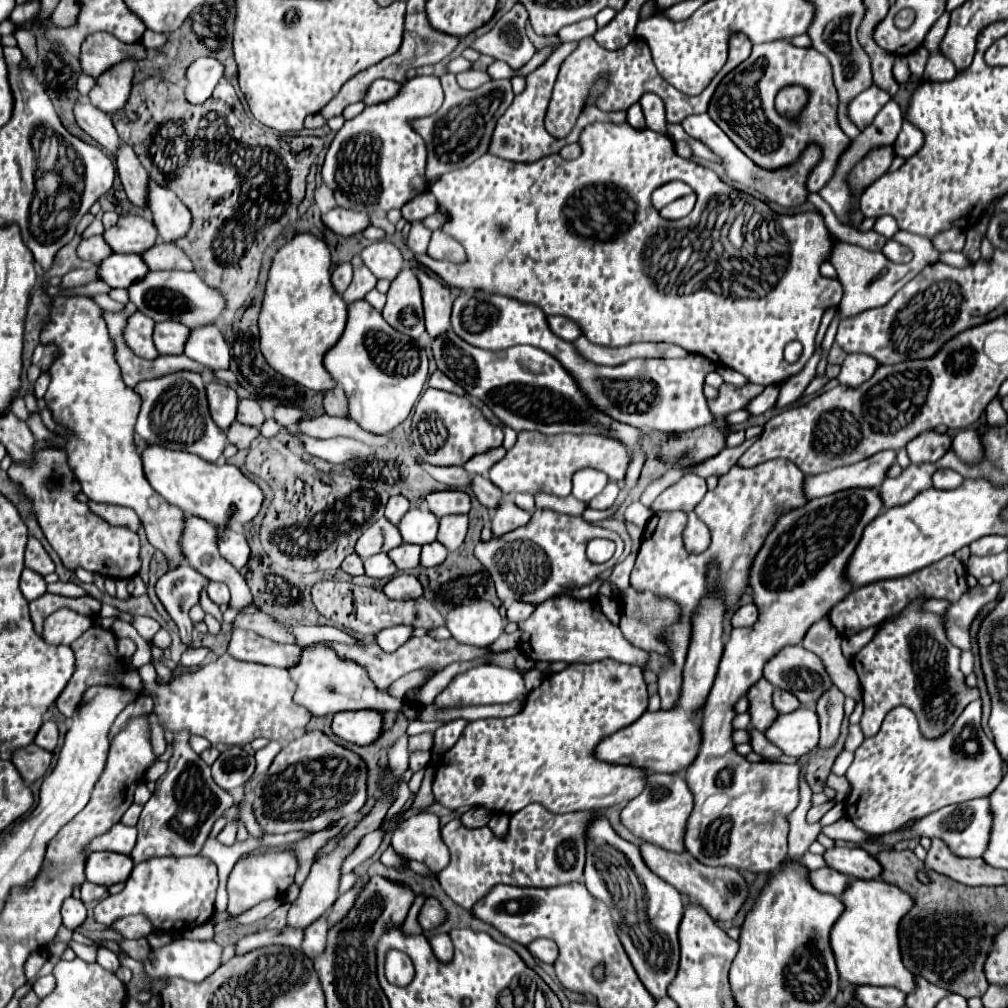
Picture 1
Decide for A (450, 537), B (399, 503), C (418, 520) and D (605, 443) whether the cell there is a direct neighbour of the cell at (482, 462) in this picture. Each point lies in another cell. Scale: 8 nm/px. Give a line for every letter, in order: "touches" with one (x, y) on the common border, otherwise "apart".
A: apart
B: apart
C: apart
D: touches (496, 463)

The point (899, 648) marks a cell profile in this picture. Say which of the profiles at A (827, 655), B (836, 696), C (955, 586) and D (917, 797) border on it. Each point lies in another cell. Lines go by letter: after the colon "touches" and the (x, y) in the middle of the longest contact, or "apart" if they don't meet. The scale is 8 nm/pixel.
A: touches (858, 679)
B: apart
C: touches (909, 604)
D: touches (917, 720)

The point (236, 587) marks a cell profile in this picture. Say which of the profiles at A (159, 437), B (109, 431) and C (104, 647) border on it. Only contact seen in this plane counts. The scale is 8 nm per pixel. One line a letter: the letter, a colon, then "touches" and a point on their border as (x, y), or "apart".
A: apart
B: touches (181, 539)
C: apart

